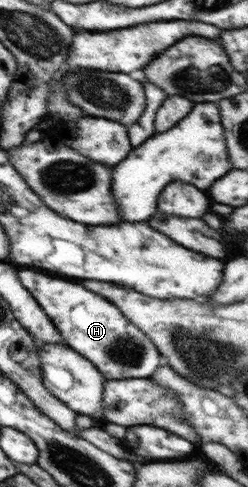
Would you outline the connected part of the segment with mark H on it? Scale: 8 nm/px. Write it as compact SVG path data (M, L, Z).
M21 270L19 280L23 286L34 296L43 312L51 318L56 330L60 332L67 347L75 349L81 356L84 356L89 362L95 364L95 368L106 378L107 381L116 381L128 378L148 378L160 367L160 352L156 344L144 333L138 329L112 302L109 302L99 294L93 294L90 290L67 282L59 278L51 278L45 274L37 274L31 270Z

